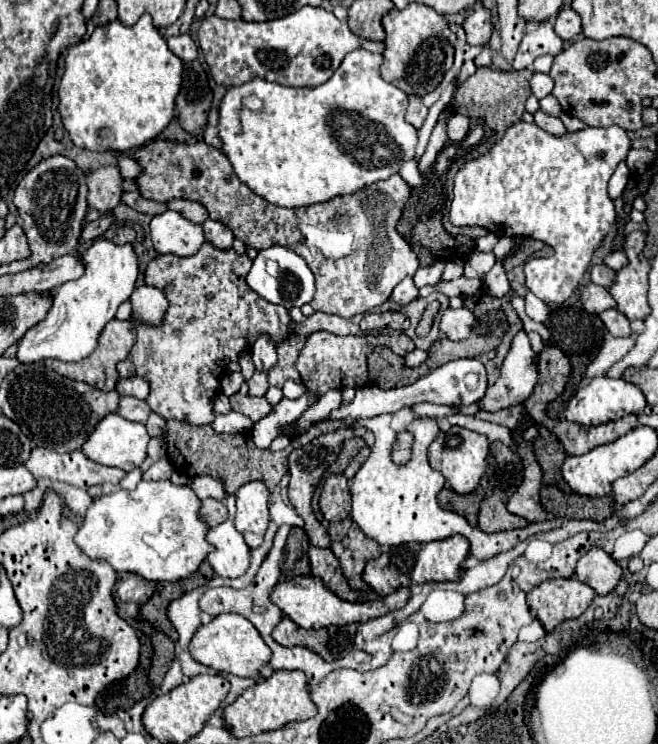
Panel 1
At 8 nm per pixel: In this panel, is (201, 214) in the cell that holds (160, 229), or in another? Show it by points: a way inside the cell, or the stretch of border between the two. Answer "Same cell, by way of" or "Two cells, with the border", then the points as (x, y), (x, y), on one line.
Two cells, with the border (168, 209), (179, 212), (181, 216), (191, 220), (191, 222), (203, 225)

